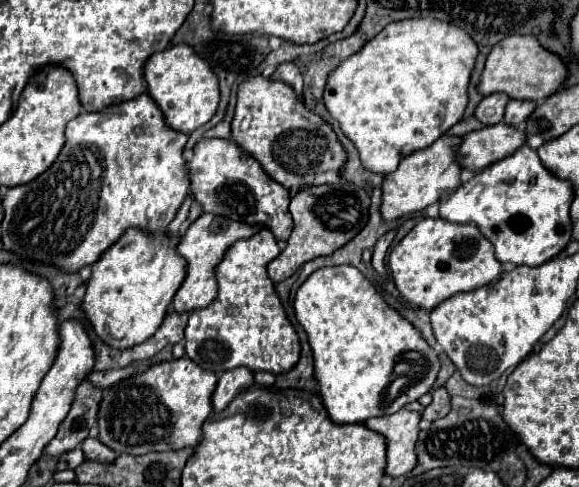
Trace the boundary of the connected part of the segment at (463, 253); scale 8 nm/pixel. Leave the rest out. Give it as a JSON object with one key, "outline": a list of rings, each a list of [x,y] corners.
{"outline":[[[429,217],[419,221],[391,249],[387,267],[401,297],[409,305],[427,311],[459,291],[473,291],[495,281],[503,269],[493,255],[493,245],[485,237],[479,239],[479,229],[473,223],[457,225]]]}

